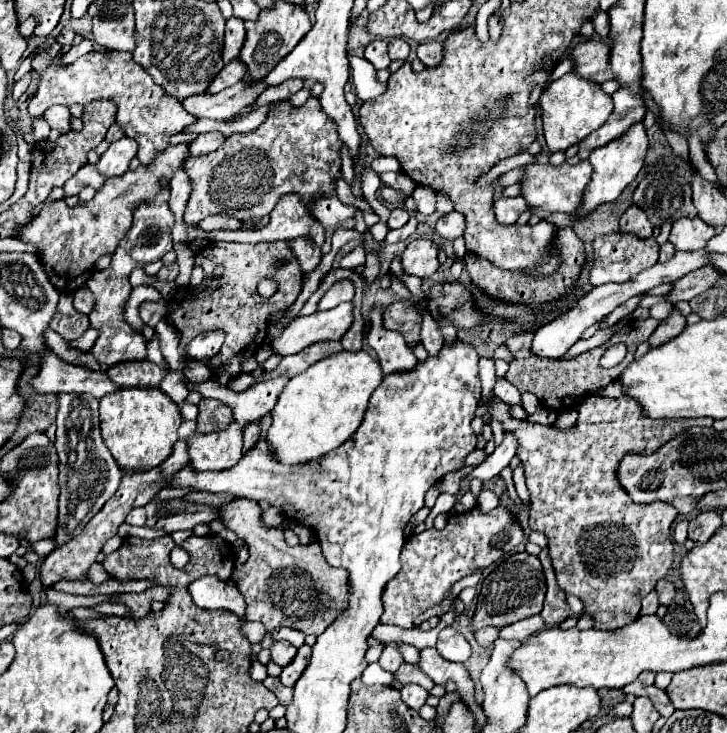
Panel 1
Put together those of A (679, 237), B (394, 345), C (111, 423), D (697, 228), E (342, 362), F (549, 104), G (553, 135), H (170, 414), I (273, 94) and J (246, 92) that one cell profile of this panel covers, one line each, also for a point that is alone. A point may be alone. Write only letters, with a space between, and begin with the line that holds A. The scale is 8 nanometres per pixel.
A D
B
C H
E
F G
I
J

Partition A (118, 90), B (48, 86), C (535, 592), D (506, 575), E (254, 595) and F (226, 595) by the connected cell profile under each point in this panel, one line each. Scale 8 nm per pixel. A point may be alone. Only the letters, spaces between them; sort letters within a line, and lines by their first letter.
A B
C D
E
F

